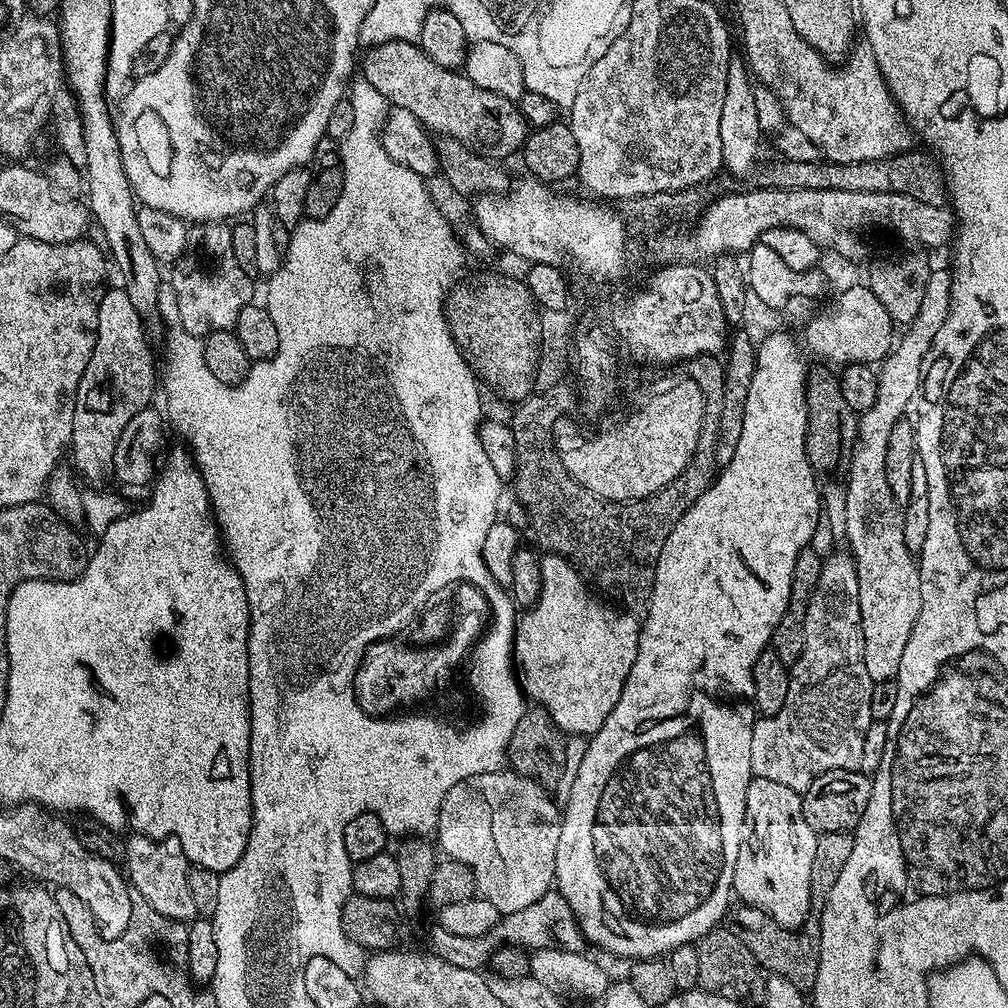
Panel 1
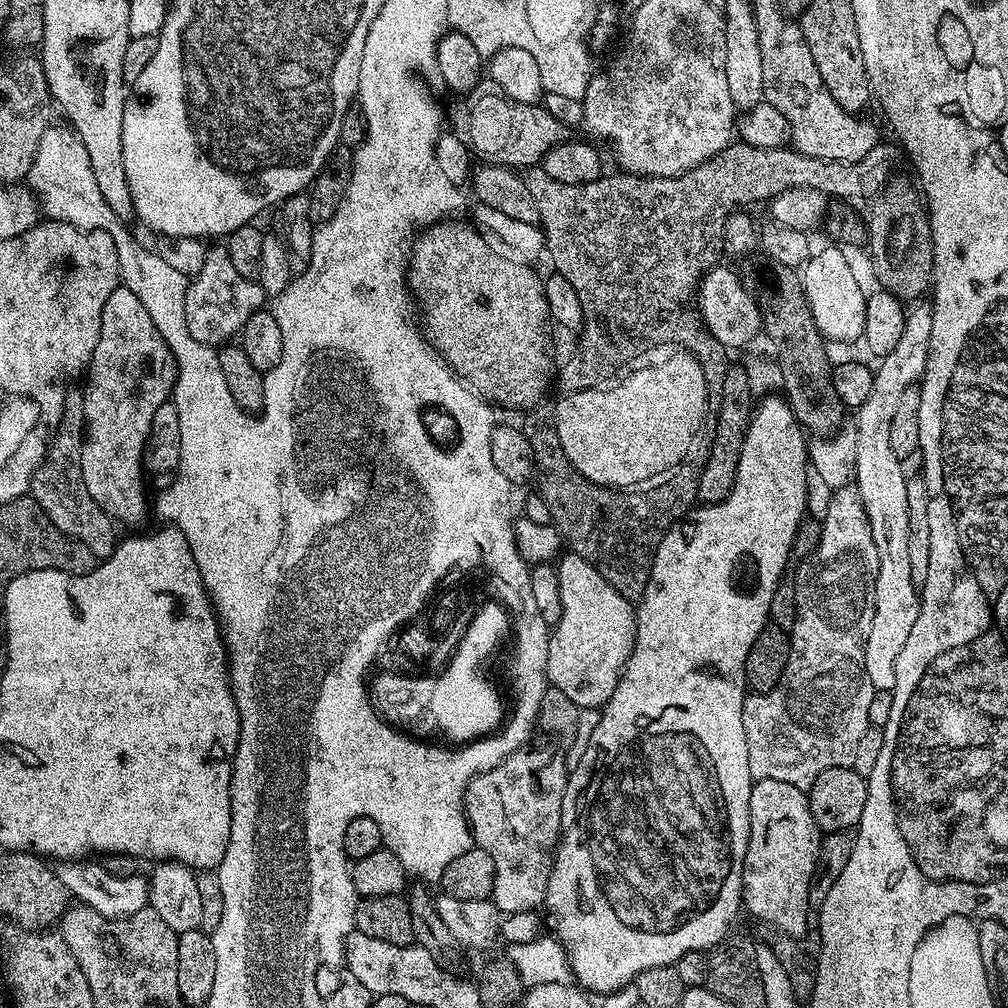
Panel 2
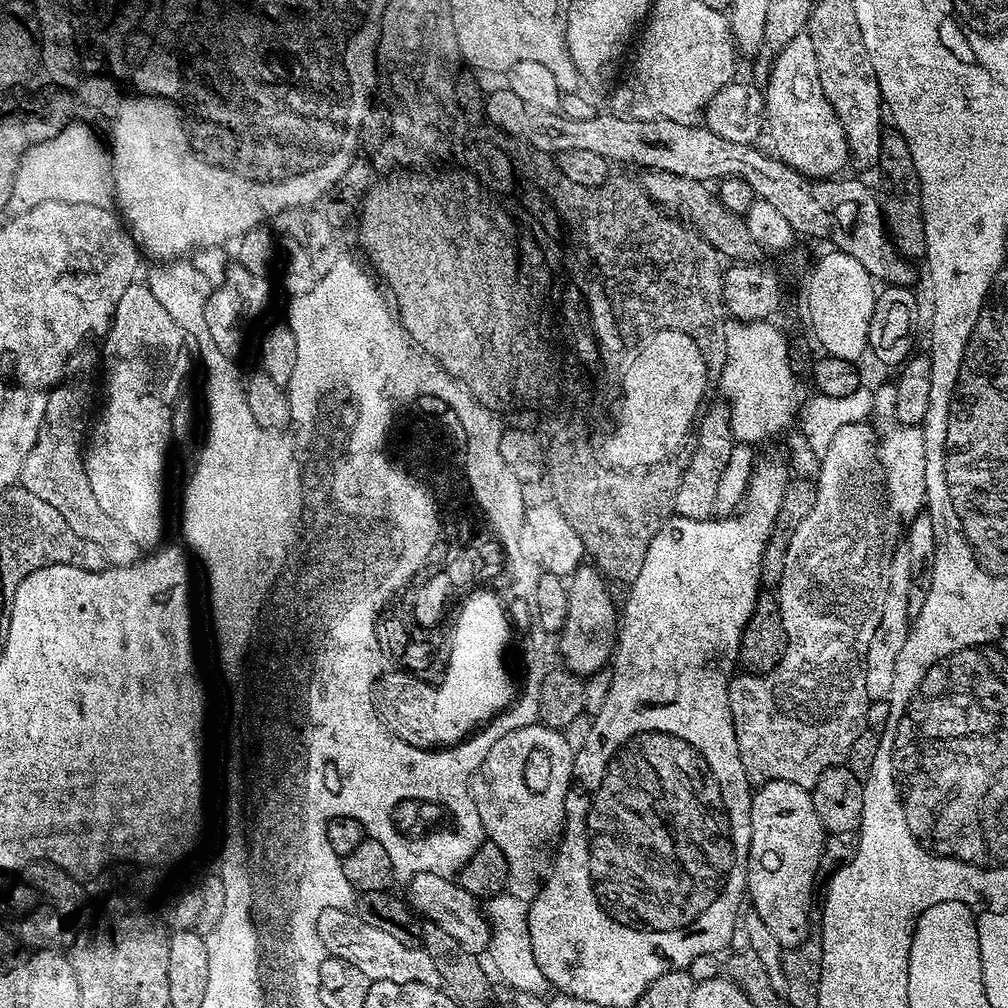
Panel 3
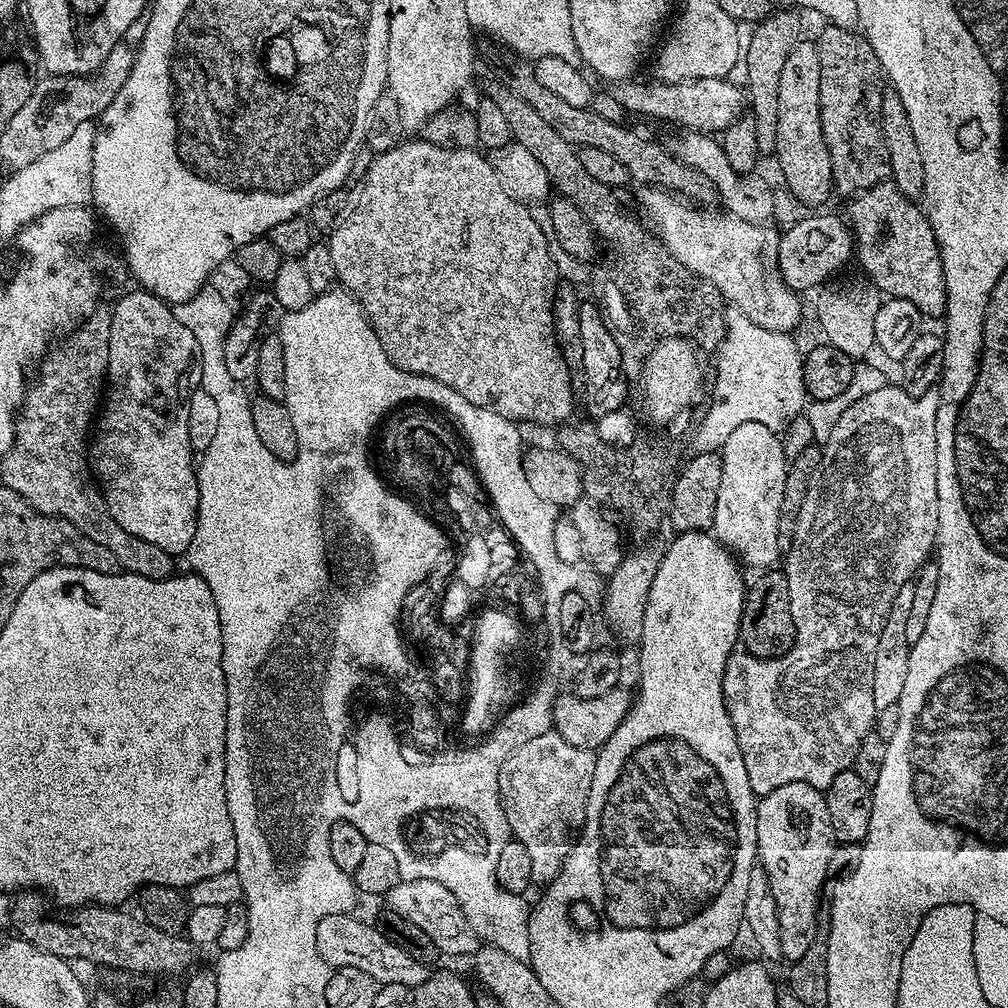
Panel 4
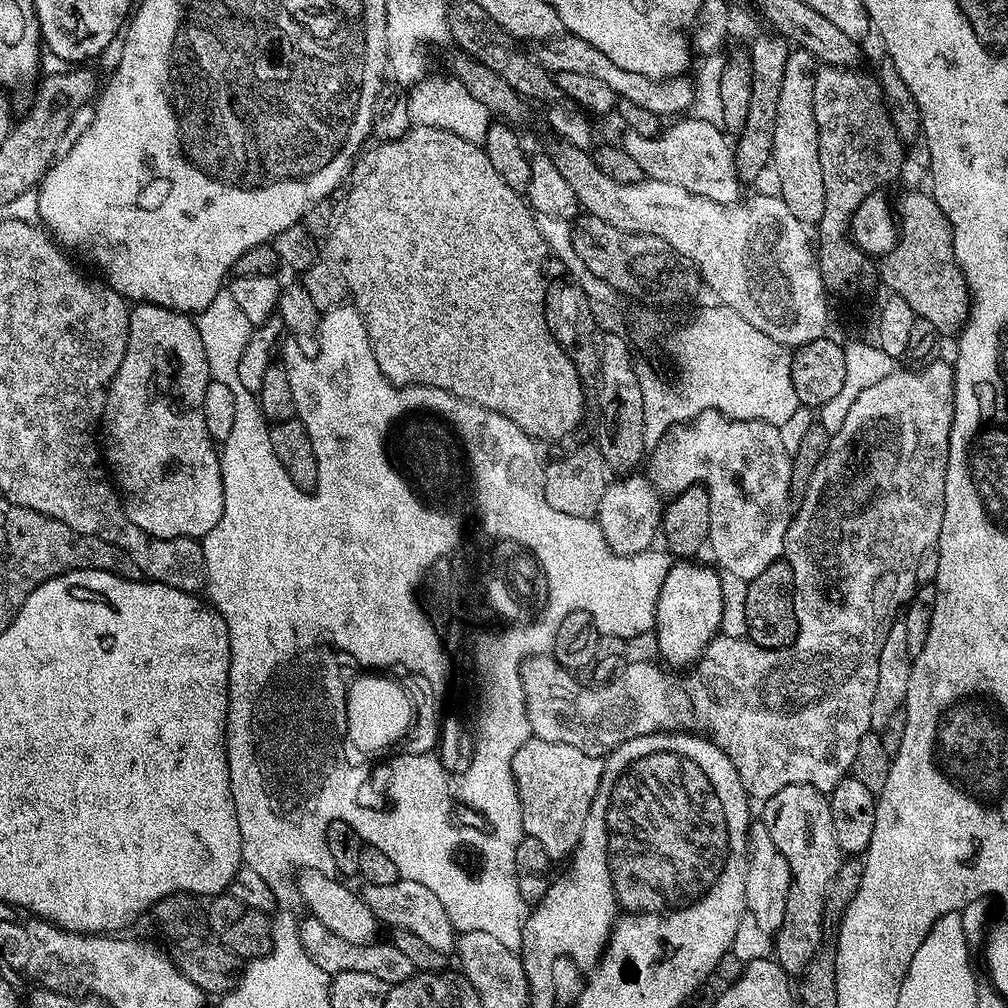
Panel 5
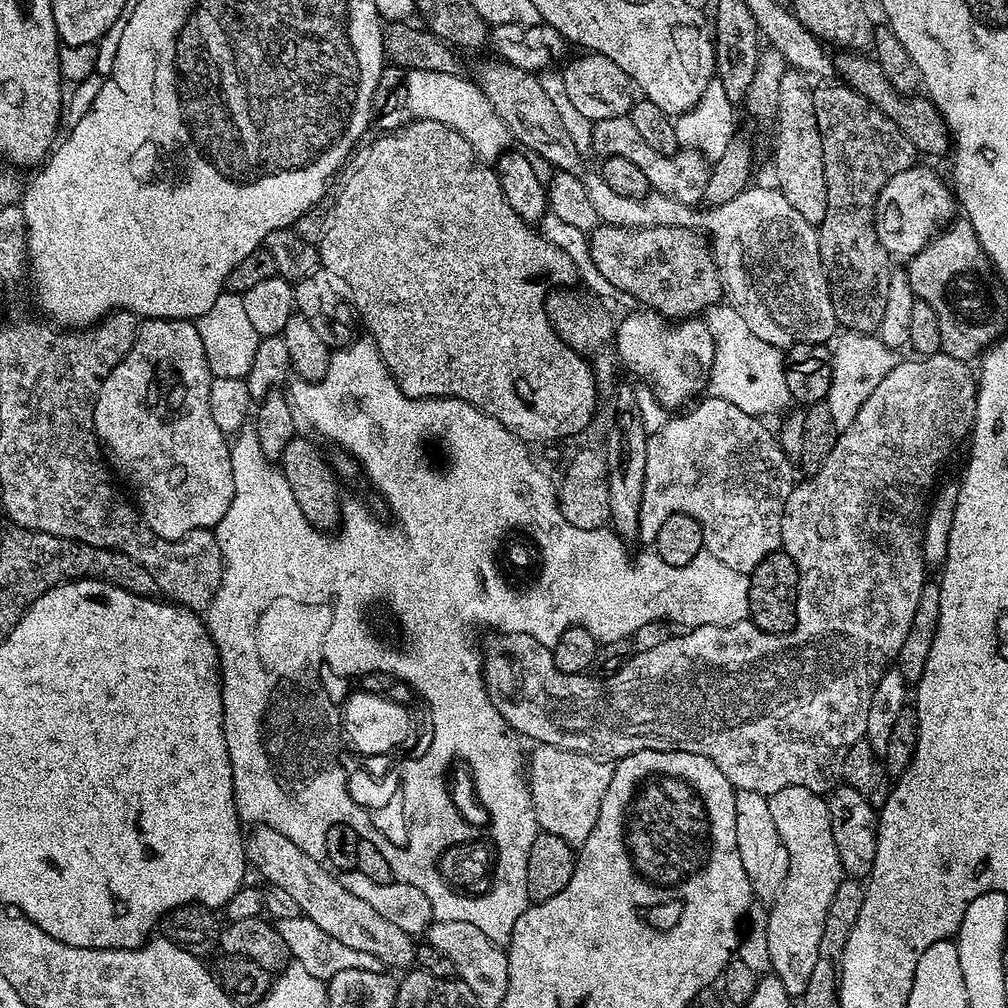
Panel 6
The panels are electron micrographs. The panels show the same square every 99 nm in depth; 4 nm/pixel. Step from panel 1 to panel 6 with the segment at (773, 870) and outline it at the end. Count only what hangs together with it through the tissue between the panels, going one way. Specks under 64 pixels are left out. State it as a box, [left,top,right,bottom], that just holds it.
[764,786,842,998]

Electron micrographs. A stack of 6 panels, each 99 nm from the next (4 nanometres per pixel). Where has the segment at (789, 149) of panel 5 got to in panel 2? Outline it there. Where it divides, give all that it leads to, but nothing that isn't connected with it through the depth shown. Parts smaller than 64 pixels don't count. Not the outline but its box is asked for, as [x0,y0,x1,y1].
[756,7,881,162]

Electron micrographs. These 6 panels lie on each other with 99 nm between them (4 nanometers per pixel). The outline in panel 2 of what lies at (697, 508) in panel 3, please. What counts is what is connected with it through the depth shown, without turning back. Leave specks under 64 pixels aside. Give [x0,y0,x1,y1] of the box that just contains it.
[697,363,754,504]

